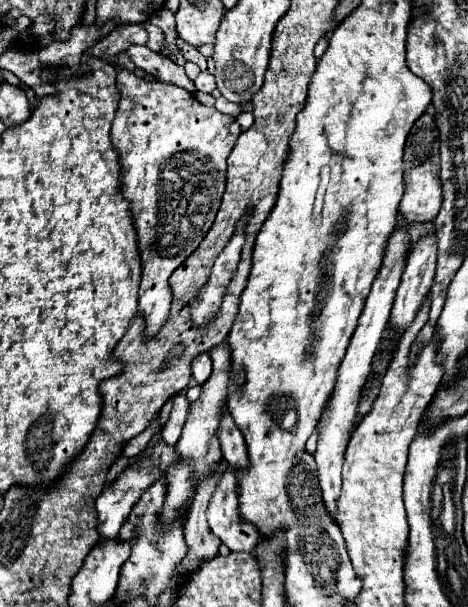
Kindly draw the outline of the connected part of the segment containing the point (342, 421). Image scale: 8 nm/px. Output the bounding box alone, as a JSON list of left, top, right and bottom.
[315,231,409,519]

